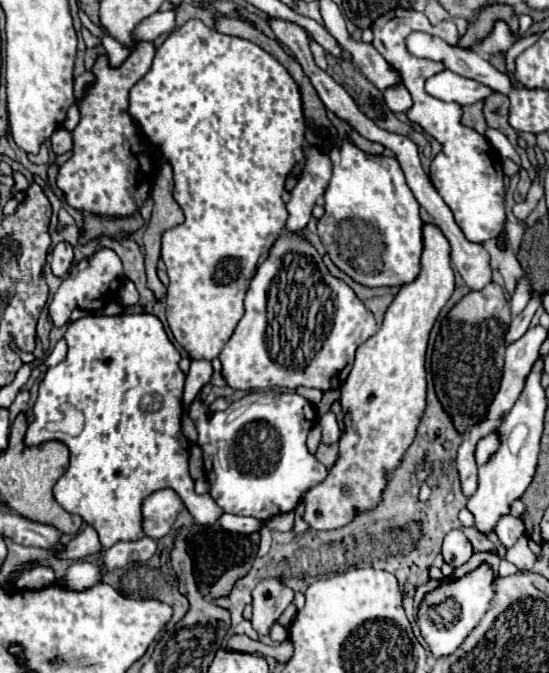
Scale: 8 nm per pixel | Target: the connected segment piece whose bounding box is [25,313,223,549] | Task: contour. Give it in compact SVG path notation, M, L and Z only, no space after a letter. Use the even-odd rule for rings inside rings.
M123 313L115 317L89 315L75 323L69 323L65 339L69 345L69 353L65 361L55 367L49 367L43 381L39 383L39 395L33 405L33 421L27 425L25 433L25 447L37 446L50 440L61 441L69 447L69 467L57 481L57 487L53 487L57 503L65 511L81 515L83 521L99 533L103 549L113 547L117 541L141 539L141 503L151 493L165 487L175 489L185 507L201 525L217 523L223 515L223 509L215 503L211 495L197 495L193 491L193 479L187 471L189 443L181 433L181 401L185 375L179 369L181 355L169 341L163 323L151 313ZM143 395L159 395L161 407L157 411L143 411ZM63 403L69 403L71 407L83 413L85 423L81 433L75 437L65 435L61 431L47 431L47 423L63 419L63 413L59 411Z

